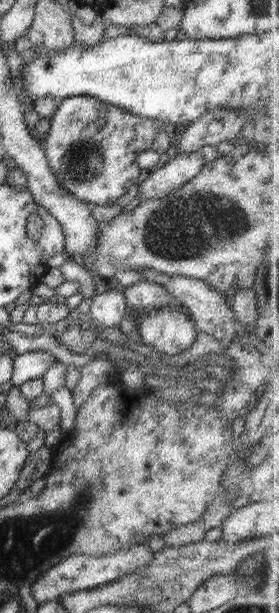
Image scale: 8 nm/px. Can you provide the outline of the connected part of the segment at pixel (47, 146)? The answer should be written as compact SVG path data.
M70 96L60 102L56 112L50 117L50 129L42 144L51 172L58 178L60 188L70 192L74 198L86 202L89 206L113 206L128 189L136 185L142 172L136 163L138 152L152 148L152 142L158 136L162 121L130 114L123 108L112 106L92 96Z

